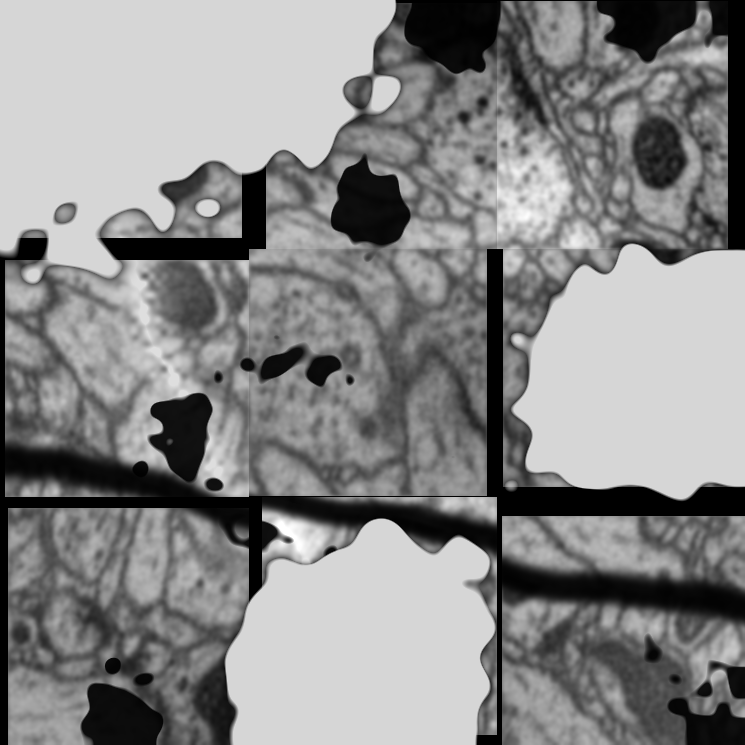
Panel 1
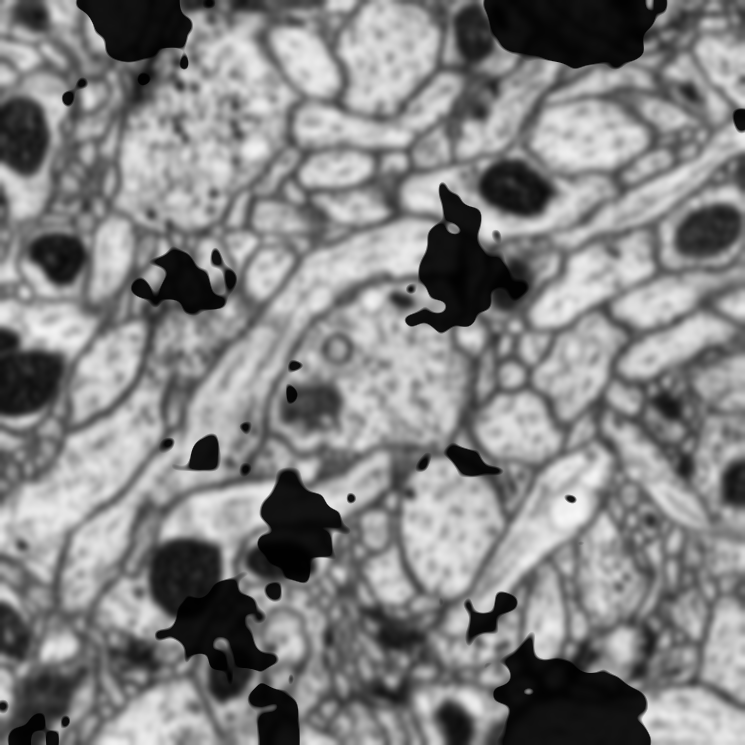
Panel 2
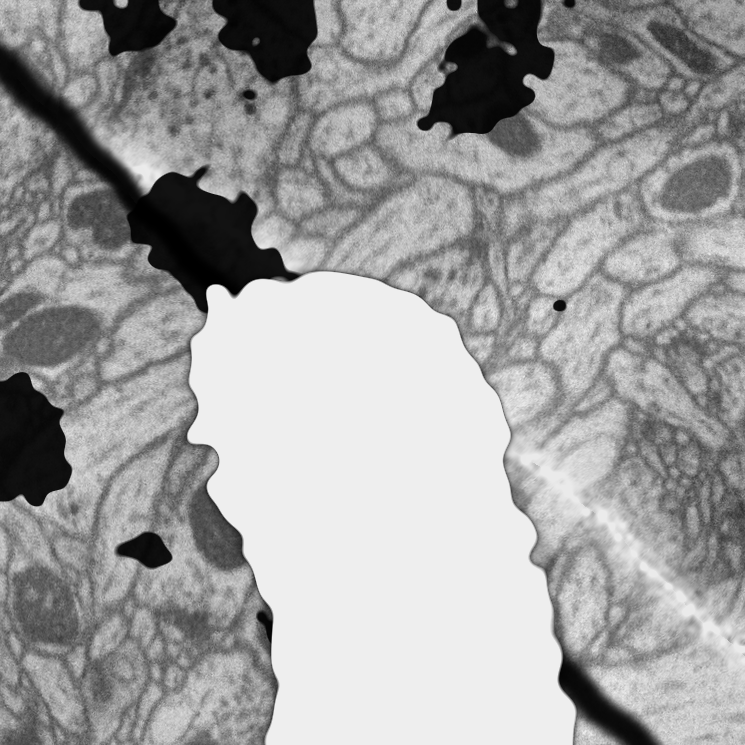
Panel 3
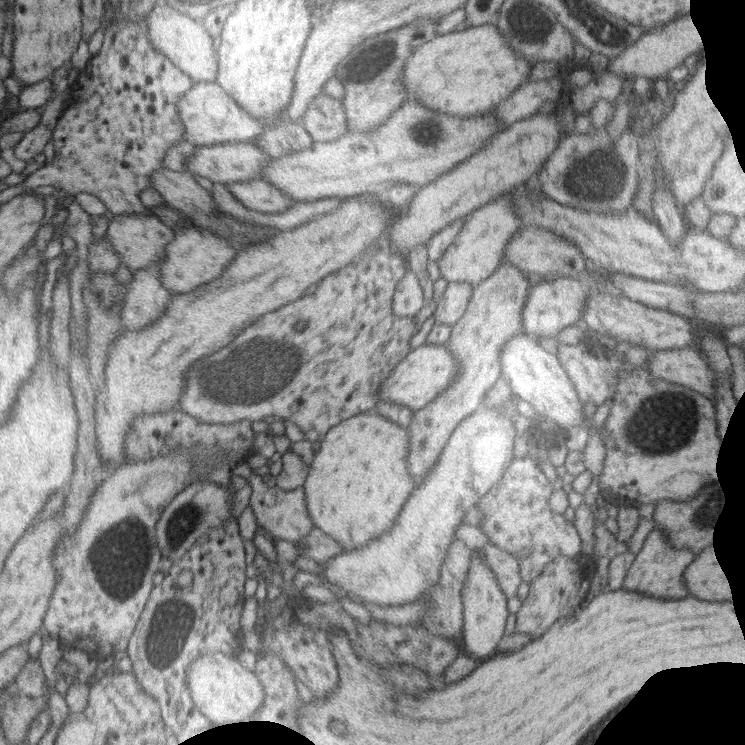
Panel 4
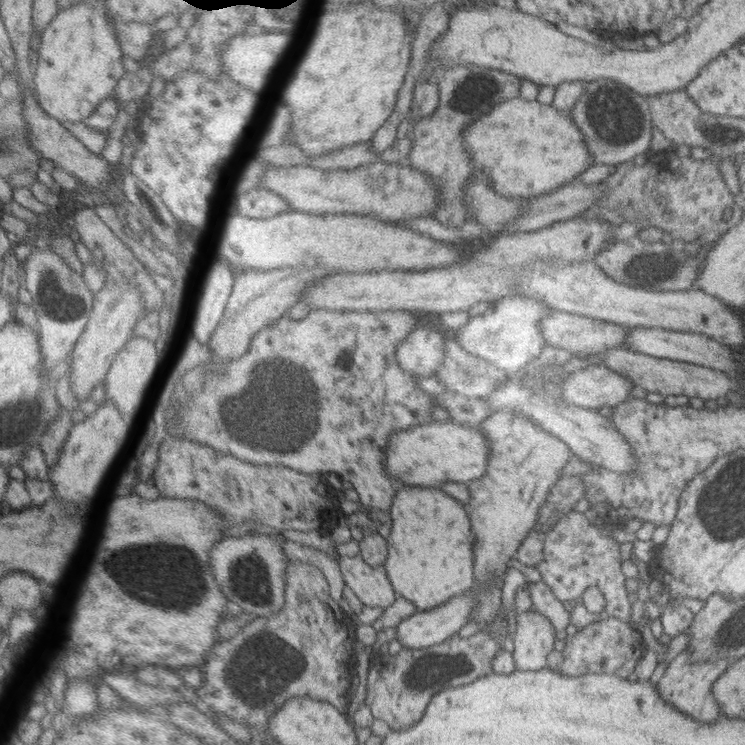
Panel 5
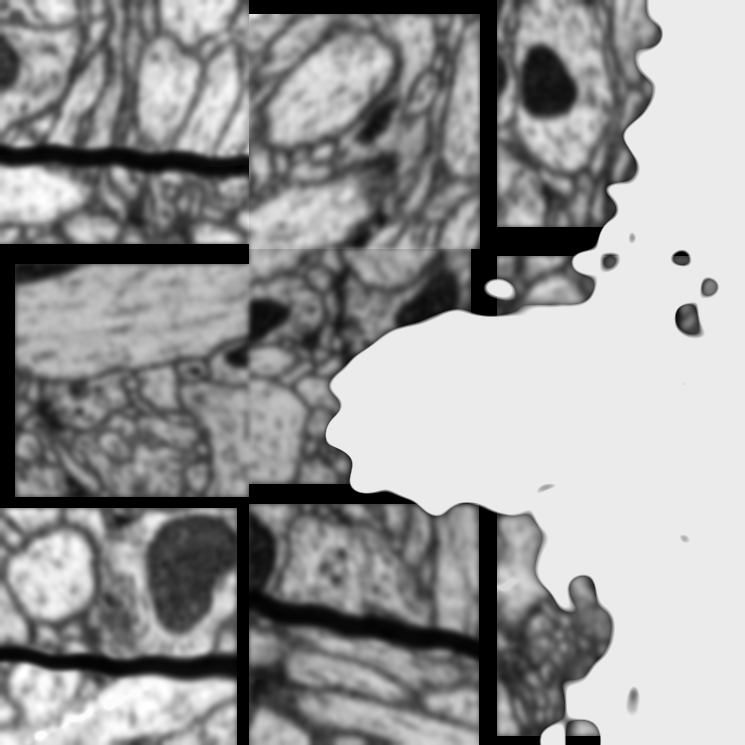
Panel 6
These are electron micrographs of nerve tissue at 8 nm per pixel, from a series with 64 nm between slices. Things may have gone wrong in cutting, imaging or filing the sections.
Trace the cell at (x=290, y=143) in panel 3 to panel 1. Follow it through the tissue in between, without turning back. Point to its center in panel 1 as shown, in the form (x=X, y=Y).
(x=420, y=173)

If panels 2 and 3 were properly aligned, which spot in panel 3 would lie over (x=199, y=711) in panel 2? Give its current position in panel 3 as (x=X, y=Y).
(x=259, y=669)

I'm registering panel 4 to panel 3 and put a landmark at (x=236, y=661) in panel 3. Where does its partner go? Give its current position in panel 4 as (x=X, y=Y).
(x=132, y=678)

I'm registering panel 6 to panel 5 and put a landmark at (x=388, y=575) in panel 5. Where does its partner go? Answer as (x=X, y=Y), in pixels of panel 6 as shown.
(x=300, y=407)

